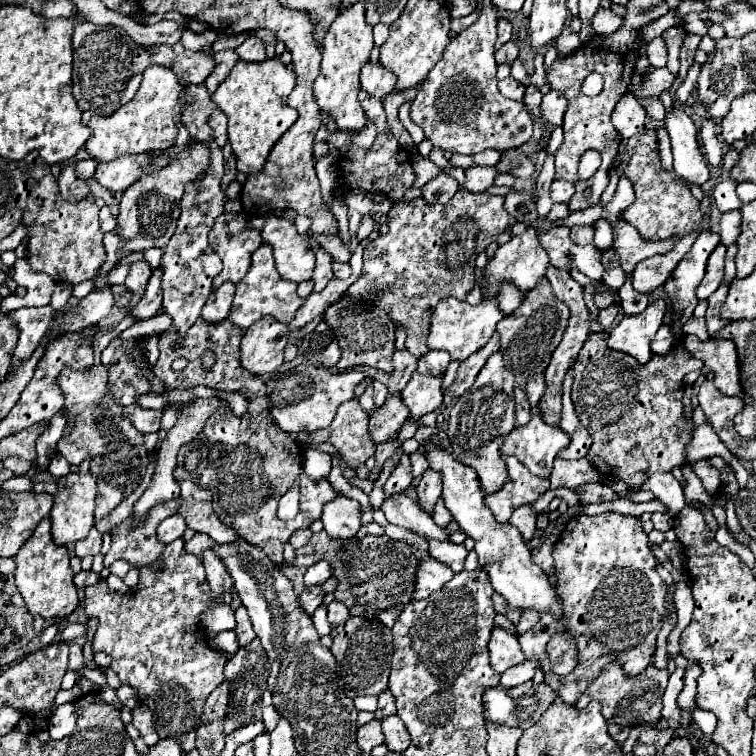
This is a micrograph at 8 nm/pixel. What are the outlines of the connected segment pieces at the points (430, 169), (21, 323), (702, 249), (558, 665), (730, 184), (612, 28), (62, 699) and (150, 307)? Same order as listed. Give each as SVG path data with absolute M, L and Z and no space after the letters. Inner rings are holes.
M417 156L413 160L413 172L415 172L415 182L413 182L413 188L421 188L425 182L429 182L437 176L437 166L433 165L433 162L429 158L421 158Z
M51 306L19 308L9 312L9 318L15 322L19 330L19 340L11 354L11 366L15 366L17 362L25 362L25 358L33 354L41 338L47 334L51 326L51 318L53 318L53 308Z
M703 230L687 256L677 264L673 274L665 282L665 292L671 298L673 312L683 312L681 320L673 324L673 330L681 334L681 326L687 322L689 316L693 316L693 310L697 306L697 286L705 276L705 264L713 248L719 244L719 234L709 230Z
M555 634L547 644L547 656L551 662L551 672L557 676L569 674L577 664L577 648L573 640L563 634Z
M723 180L713 188L713 200L715 206L721 212L731 212L731 210L739 210L741 208L741 200L735 194L735 182L733 180Z
M599 8L597 14L593 16L593 28L595 32L601 36L609 36L613 32L617 31L622 24L622 17L620 18L611 10L605 10L605 8Z
M75 684L75 686L73 686L73 690L59 690L59 692L57 692L57 696L55 696L53 706L65 704L65 702L75 702L75 700L79 700L81 696L83 696L83 692L81 692L81 688Z
M155 270L149 278L147 290L145 294L139 298L139 302L127 310L127 314L131 314L137 320L145 320L145 318L153 318L159 308L161 308L161 270Z

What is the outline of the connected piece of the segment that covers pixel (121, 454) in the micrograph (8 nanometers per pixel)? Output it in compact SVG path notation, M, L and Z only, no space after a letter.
M103 364L93 366L89 372L63 370L59 376L59 386L65 394L65 410L69 412L69 420L73 420L73 430L63 434L57 444L57 452L69 462L81 462L87 456L87 438L95 438L91 442L91 472L97 476L97 508L95 520L101 520L111 514L131 492L137 488L145 468L149 464L149 454L143 448L143 436L133 428L133 424L121 418L123 406L115 404L107 394L107 368Z

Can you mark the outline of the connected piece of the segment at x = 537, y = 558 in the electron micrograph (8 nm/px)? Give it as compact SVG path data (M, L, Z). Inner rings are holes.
M551 536L551 538L547 538L547 540L543 542L543 546L539 548L539 552L533 554L533 562L535 562L537 566L541 566L541 570L543 570L547 576L553 576L553 572L555 572L555 568L553 568L553 558L551 558L553 546L555 546L555 538Z

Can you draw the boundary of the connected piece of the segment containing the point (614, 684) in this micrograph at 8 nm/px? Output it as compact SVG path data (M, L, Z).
M609 662L599 678L583 692L583 696L577 700L577 708L585 708L591 700L601 702L603 716L607 722L615 722L621 726L645 726L655 724L661 718L661 698L667 688L667 670L659 670L657 666L647 666L645 672L637 676L627 676L617 662Z

